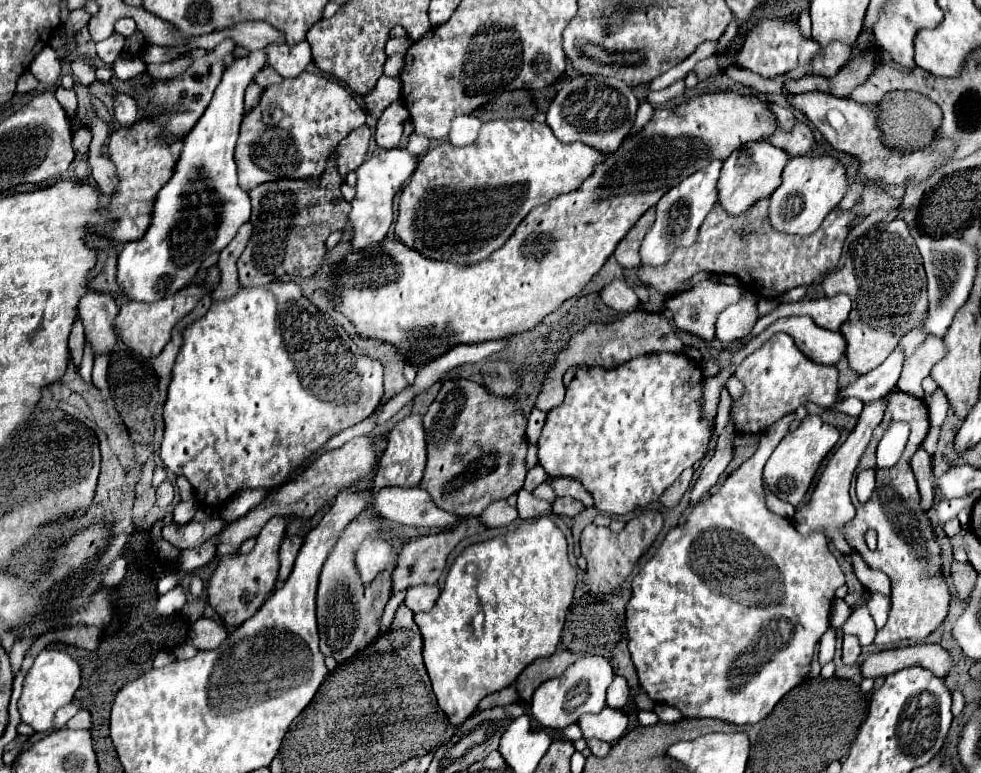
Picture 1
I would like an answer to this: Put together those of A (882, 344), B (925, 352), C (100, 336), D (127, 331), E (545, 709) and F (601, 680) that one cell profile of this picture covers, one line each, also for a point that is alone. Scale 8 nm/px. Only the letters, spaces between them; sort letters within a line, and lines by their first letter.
A
B
C
D
E F

